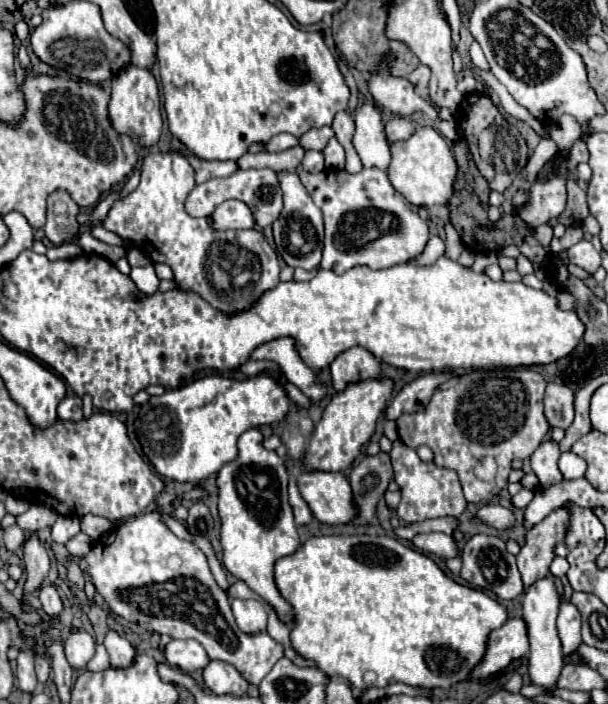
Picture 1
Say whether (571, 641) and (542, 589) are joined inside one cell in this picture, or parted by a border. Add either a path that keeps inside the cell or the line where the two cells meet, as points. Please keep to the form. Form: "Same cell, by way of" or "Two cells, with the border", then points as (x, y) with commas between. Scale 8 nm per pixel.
Two cells, with the border (561, 595), (559, 598), (557, 630), (561, 641), (562, 653), (567, 658)

